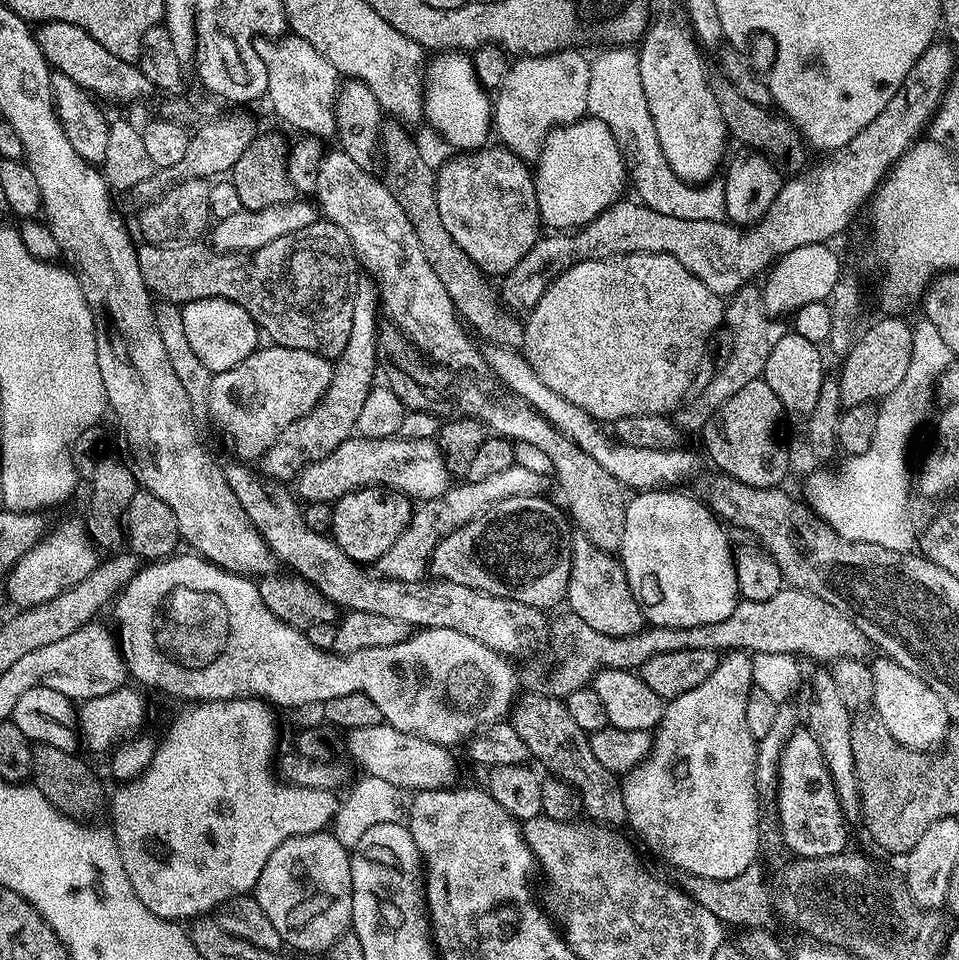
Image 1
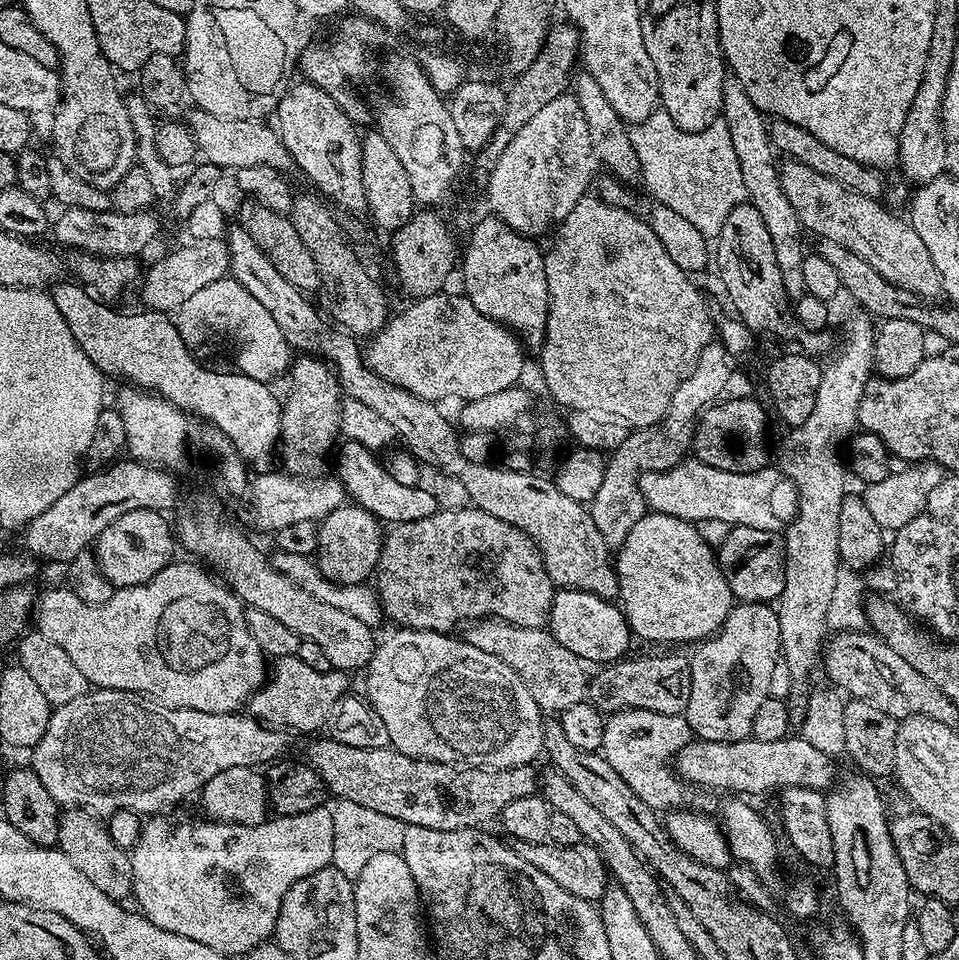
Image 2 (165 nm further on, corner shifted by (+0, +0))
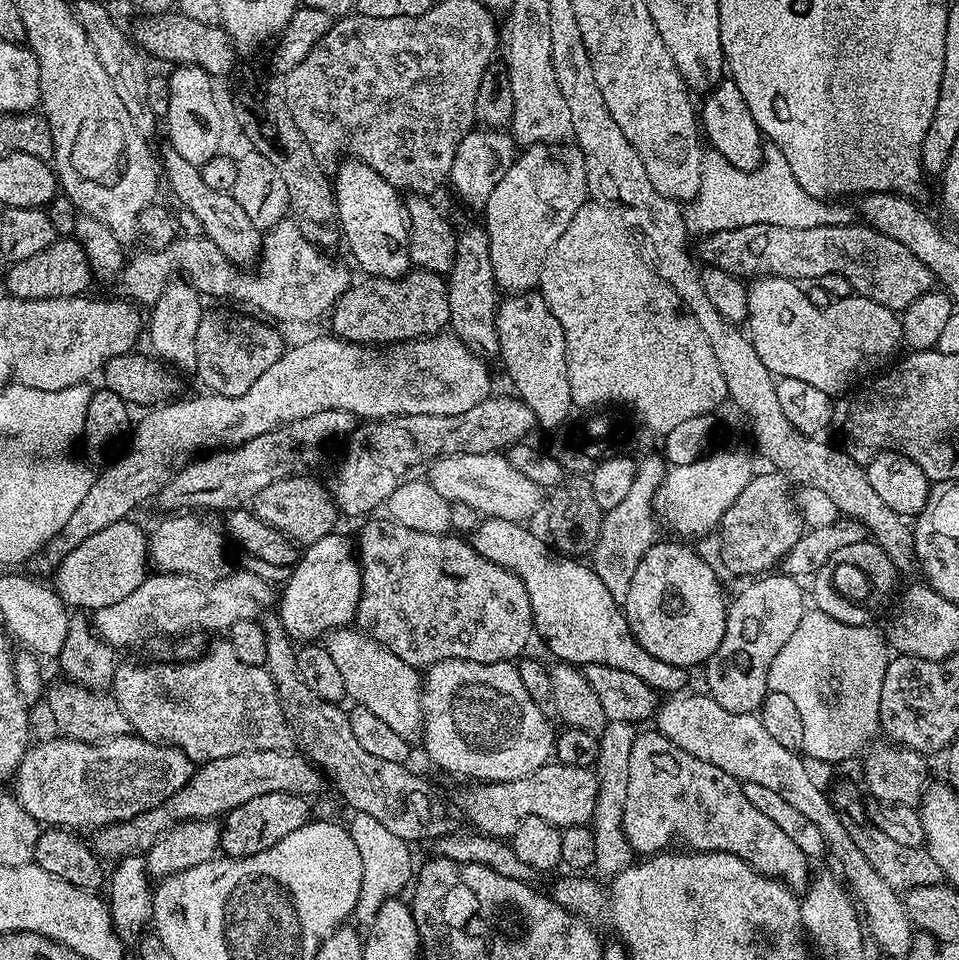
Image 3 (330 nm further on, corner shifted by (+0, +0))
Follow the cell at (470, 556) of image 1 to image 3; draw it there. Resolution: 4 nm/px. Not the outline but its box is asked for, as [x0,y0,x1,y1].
[355,518,534,670]

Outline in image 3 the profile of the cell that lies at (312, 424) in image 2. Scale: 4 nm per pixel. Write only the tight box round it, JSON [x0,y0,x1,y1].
[252,474,338,547]

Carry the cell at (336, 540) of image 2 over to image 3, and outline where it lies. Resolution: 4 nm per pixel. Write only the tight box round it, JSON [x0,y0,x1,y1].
[278,530,362,642]

